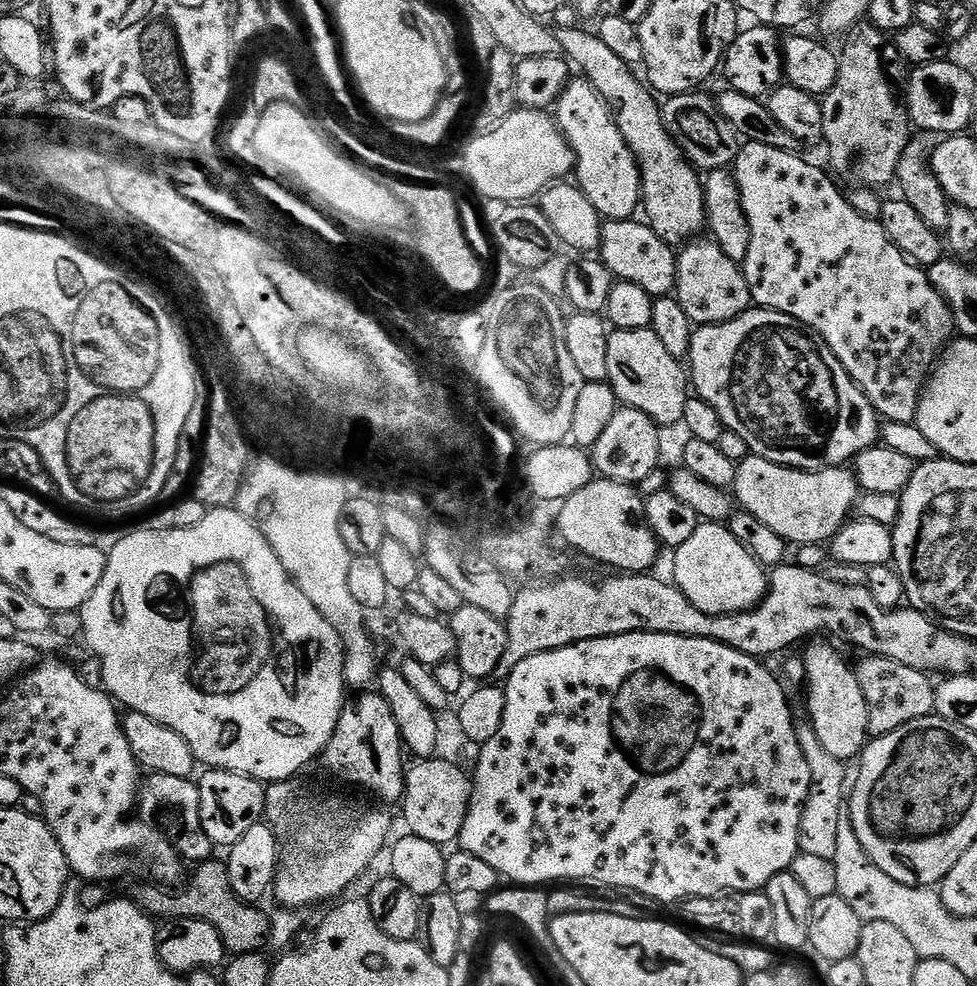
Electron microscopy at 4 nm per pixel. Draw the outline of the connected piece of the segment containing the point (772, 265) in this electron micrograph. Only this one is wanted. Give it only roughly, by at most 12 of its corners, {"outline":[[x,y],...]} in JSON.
{"outline":[[734,161],[757,308],[913,423],[954,336],[927,271],[825,169]]}

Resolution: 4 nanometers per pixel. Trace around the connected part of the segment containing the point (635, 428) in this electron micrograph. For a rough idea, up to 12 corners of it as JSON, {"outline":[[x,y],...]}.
{"outline":[[617,407],[590,450],[595,475],[640,485],[660,464],[661,425]]}

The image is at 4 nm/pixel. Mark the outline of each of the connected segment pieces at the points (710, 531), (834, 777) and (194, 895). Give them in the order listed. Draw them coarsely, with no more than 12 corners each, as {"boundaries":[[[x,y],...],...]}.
{"boundaries":[[[697,523],[671,579],[706,614],[748,612],[769,573],[724,524]],[[811,721],[796,723],[810,769],[801,853],[833,861],[845,763],[827,753]],[[223,859],[191,869],[184,893],[128,894],[158,920],[210,922],[225,953],[268,944],[269,913],[246,903]]]}

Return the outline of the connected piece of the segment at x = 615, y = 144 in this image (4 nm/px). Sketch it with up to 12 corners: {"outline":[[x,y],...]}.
{"outline":[[569,79],[556,127],[605,221],[633,219],[640,167],[589,80]]}

